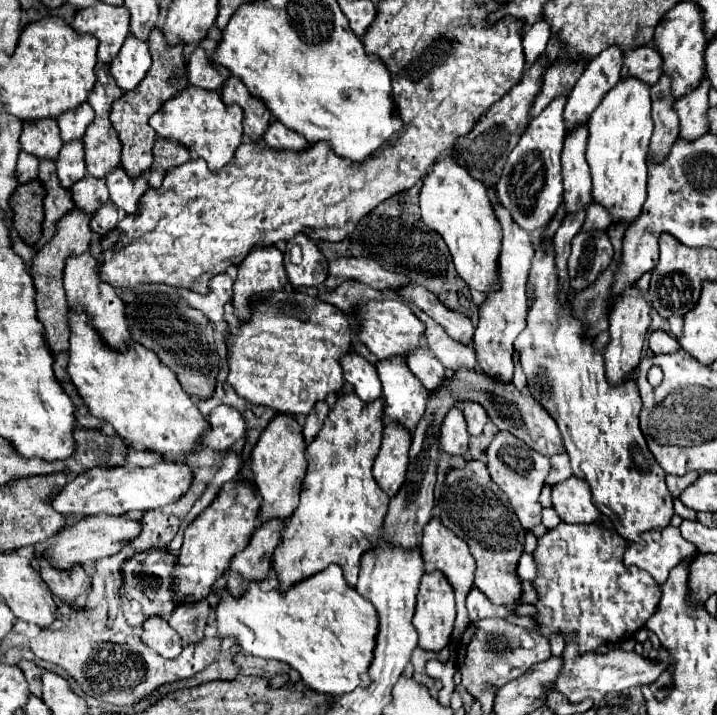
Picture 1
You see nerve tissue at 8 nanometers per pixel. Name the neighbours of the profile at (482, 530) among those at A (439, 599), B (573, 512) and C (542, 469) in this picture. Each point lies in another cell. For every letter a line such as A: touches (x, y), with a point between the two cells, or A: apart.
A: apart
B: apart
C: touches (507, 498)

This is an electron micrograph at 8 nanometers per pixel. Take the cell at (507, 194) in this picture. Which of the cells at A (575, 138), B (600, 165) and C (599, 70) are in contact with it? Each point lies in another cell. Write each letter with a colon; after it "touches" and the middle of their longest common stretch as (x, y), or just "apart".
A: touches (561, 169)
B: apart
C: touches (563, 114)

